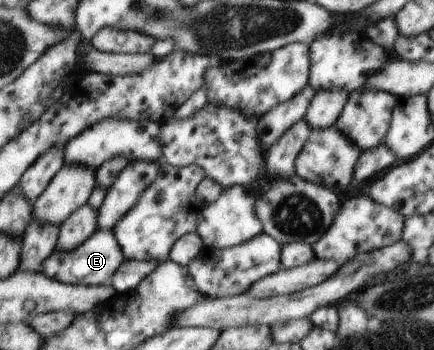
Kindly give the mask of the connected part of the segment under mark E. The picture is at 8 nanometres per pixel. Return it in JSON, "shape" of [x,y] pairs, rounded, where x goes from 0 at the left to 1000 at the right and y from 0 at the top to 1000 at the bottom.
{"shape":[[[224,654],[196,694],[187,694],[168,717],[127,711],[122,729],[113,734],[113,751],[104,757],[104,780],[108,780],[108,791],[164,814],[237,817],[251,811],[251,797],[263,791],[290,743],[263,660]]]}

